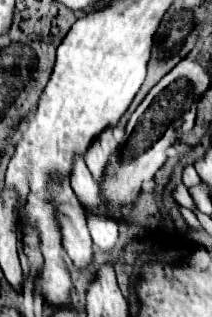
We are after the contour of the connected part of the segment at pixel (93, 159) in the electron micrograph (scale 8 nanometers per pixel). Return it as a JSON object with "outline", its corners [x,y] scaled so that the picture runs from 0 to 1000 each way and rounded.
{"outline":[[[509,401],[509,413],[472,420],[472,426],[434,445],[434,464],[415,464],[415,476],[396,483],[406,521],[415,521],[425,546],[443,552],[443,565],[453,565],[462,577],[481,571],[500,514],[509,514],[519,489],[547,476],[547,464],[557,464],[557,438],[538,432],[528,407]]]}

